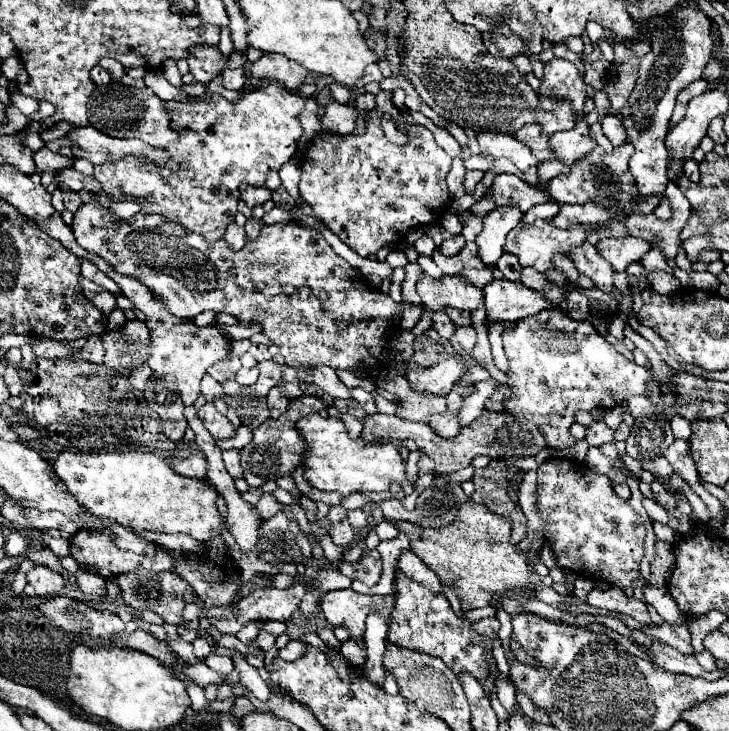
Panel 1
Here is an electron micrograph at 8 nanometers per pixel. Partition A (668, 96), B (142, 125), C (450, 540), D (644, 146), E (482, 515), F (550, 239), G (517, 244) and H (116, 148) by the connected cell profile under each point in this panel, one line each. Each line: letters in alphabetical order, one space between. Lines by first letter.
A D
B
C E
F G
H

